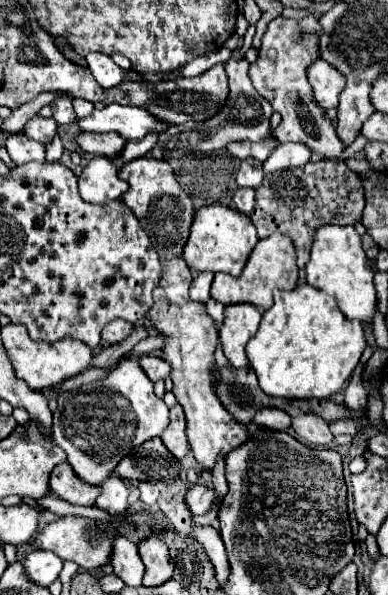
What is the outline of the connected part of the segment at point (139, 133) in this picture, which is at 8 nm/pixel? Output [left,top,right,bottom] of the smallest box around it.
[77,105,169,141]

